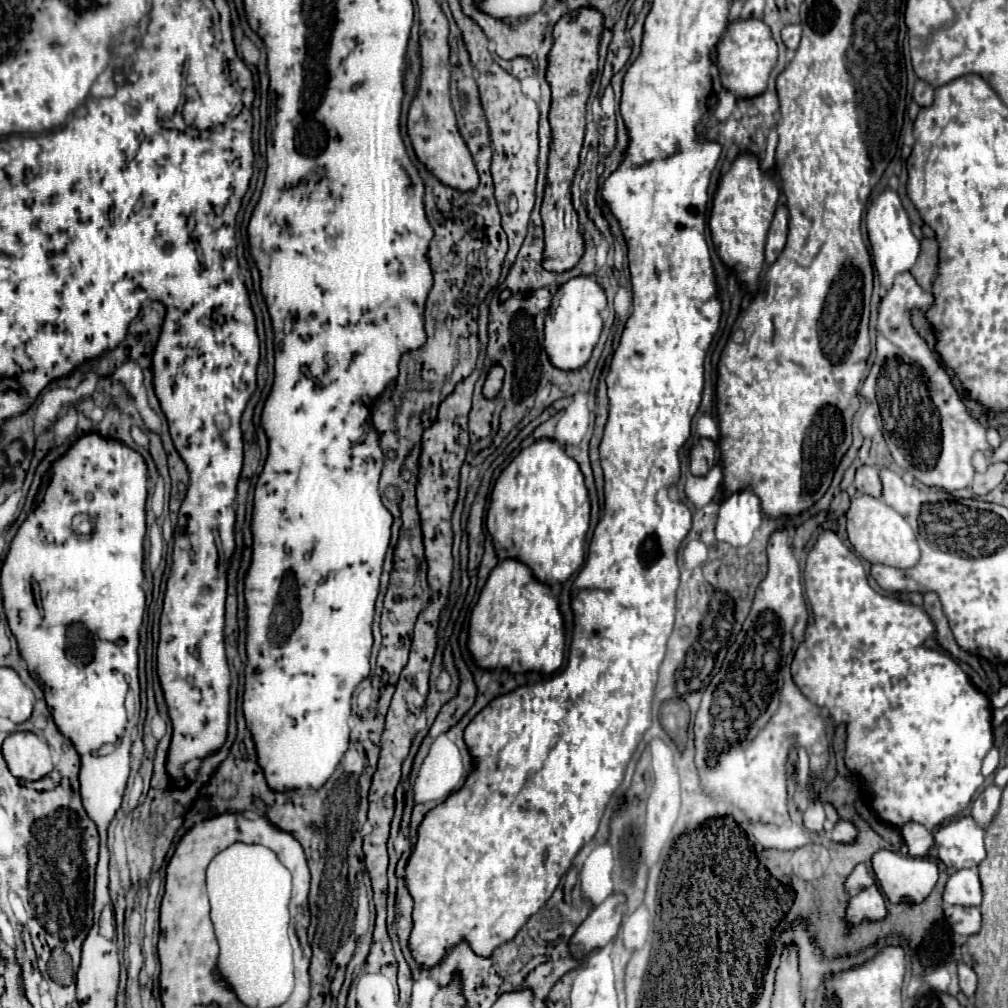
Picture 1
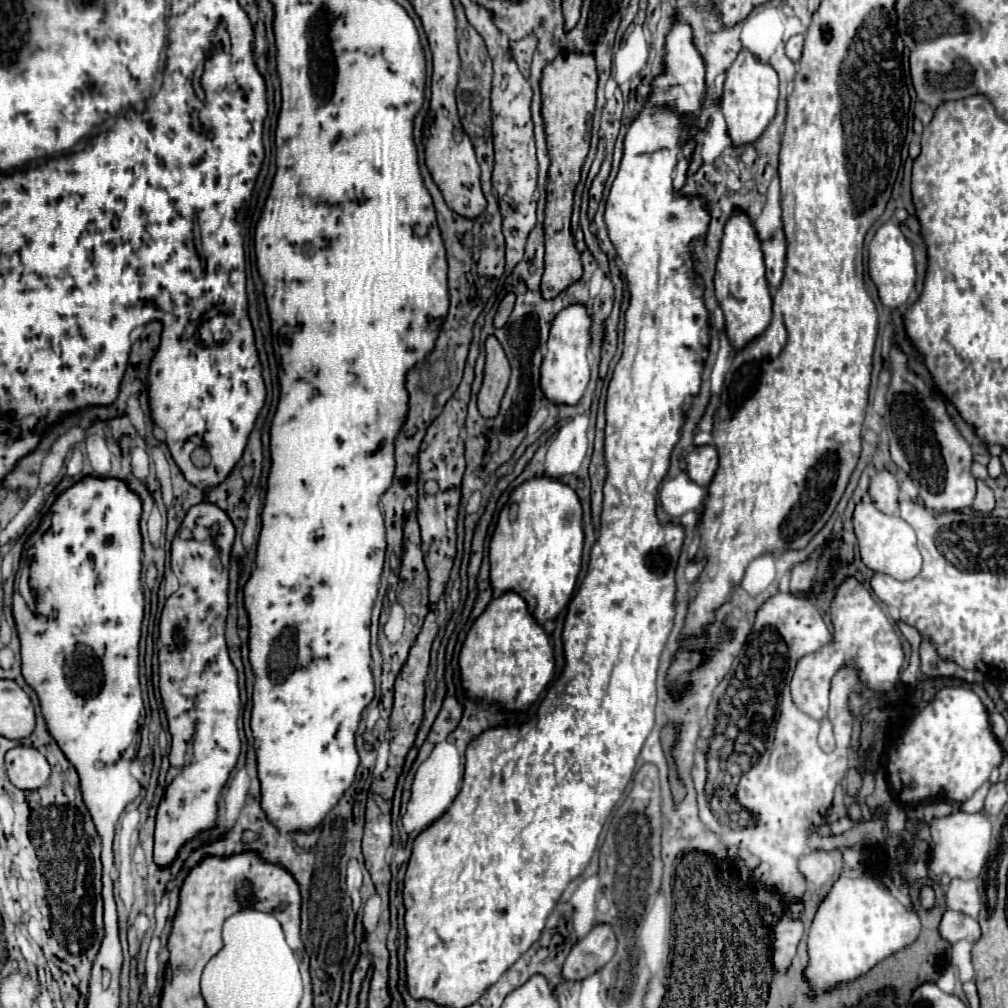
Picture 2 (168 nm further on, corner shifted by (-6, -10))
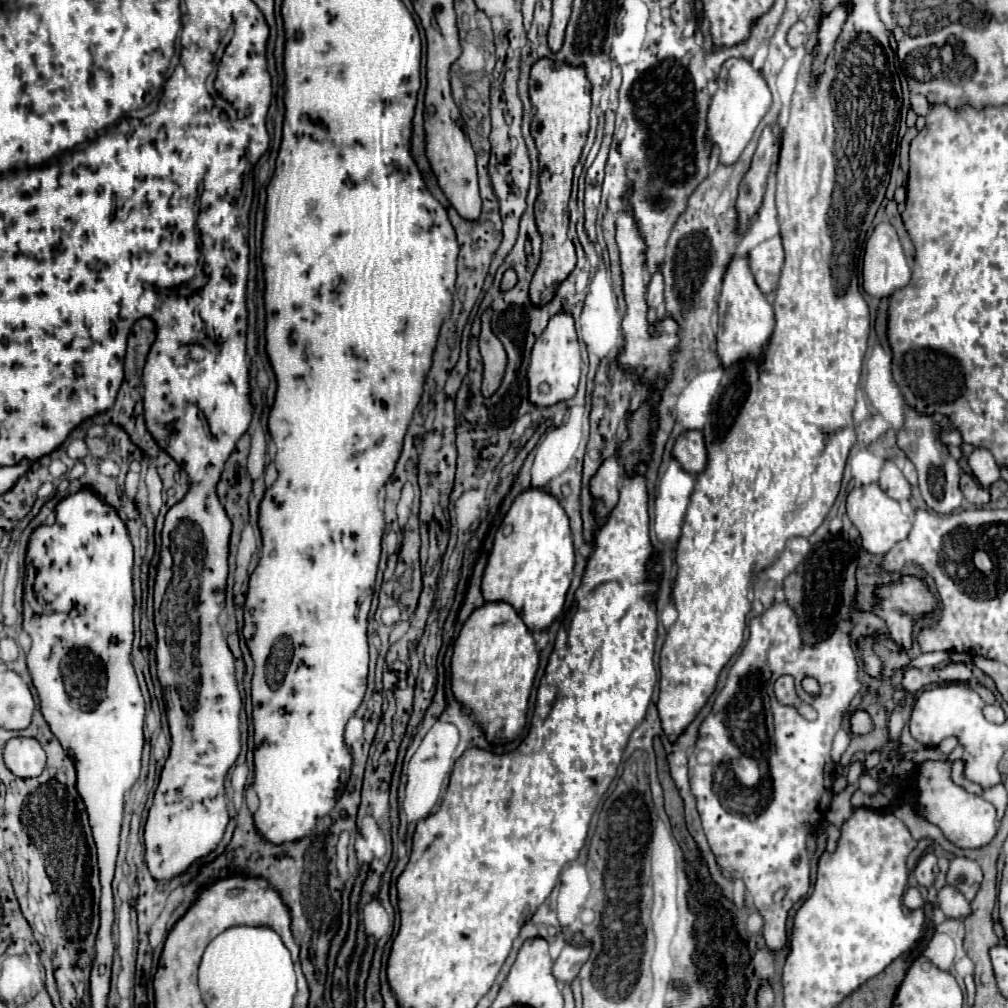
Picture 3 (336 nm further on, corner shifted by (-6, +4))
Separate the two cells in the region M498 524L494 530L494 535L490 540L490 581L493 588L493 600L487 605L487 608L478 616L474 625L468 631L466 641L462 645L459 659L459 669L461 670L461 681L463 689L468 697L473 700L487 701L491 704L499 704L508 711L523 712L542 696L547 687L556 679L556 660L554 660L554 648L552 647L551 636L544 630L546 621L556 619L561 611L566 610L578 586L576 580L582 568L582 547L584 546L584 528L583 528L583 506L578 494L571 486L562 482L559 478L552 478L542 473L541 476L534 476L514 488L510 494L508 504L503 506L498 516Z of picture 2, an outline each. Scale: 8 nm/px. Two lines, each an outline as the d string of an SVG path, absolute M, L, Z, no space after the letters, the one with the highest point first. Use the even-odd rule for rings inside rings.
M542 473L541 476L534 476L534 478L525 480L525 482L518 485L518 488L516 487L512 490L510 500L508 500L508 504L503 506L503 509L500 510L497 521L498 524L496 524L494 535L492 536L489 544L490 581L493 588L493 597L501 596L504 592L516 592L516 594L520 594L520 596L524 598L526 604L528 604L530 613L534 615L534 618L536 618L539 624L544 625L548 620L555 620L561 611L568 608L571 598L575 595L575 591L578 587L576 586L576 580L580 574L580 568L582 568L582 547L584 546L583 506L578 494L571 486L562 482L561 479L552 478L550 476L546 476L545 473Z
M512 591L493 597L473 624L459 659L466 695L473 700L499 704L508 711L526 711L556 679L551 636L530 613L524 598Z

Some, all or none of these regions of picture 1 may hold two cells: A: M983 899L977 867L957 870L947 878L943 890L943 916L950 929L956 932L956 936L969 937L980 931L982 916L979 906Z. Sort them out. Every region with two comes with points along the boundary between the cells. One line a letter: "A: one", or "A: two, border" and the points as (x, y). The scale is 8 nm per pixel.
A: two, border (943, 905), (959, 904), (978, 907)

